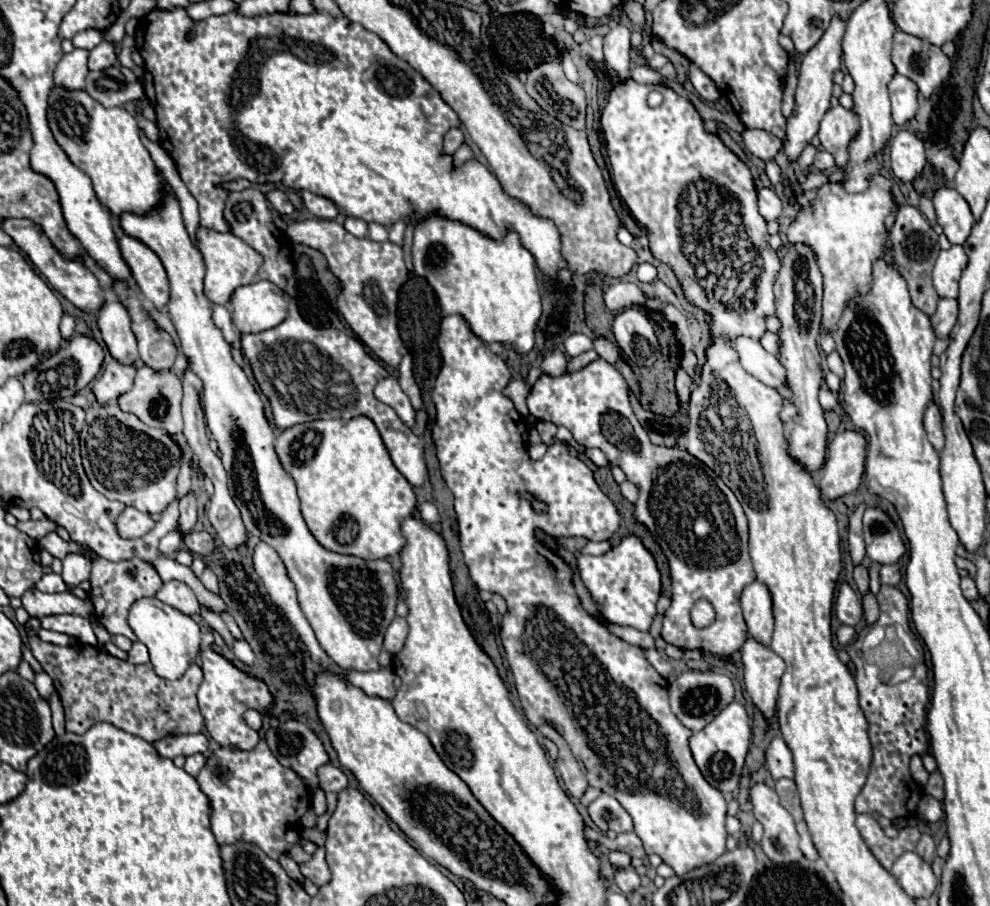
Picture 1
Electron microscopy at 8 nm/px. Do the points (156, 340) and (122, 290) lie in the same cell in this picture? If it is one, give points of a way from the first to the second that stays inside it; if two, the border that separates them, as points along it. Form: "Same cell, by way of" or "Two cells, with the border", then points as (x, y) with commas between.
Same cell, by way of (137, 317)

